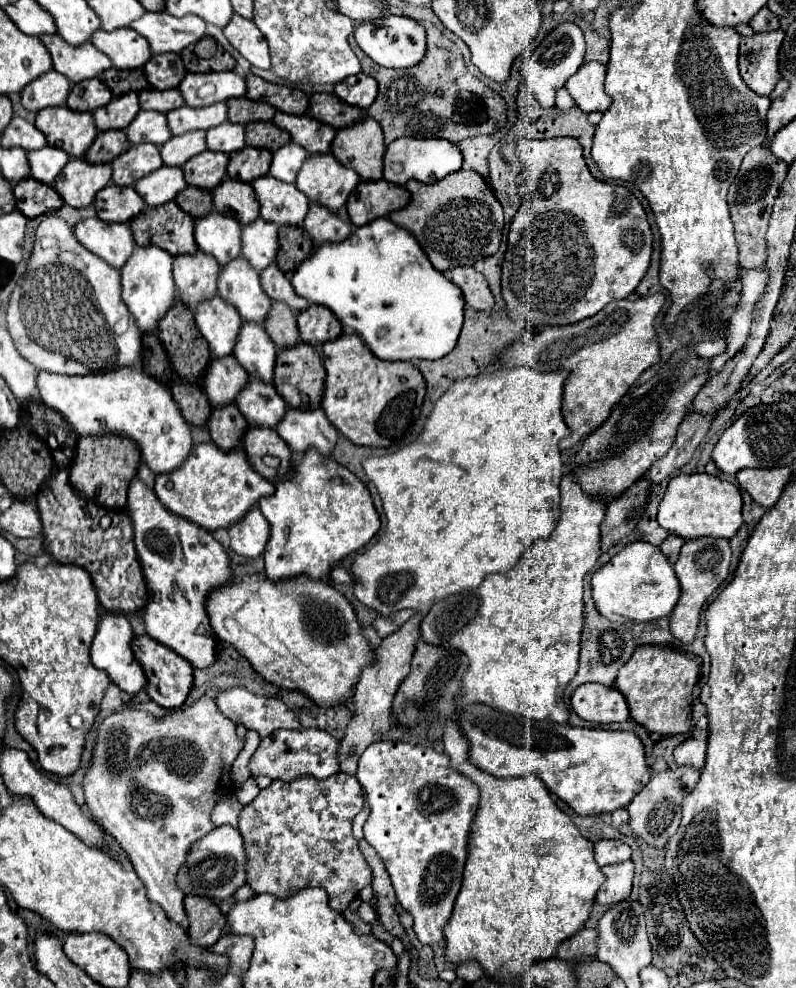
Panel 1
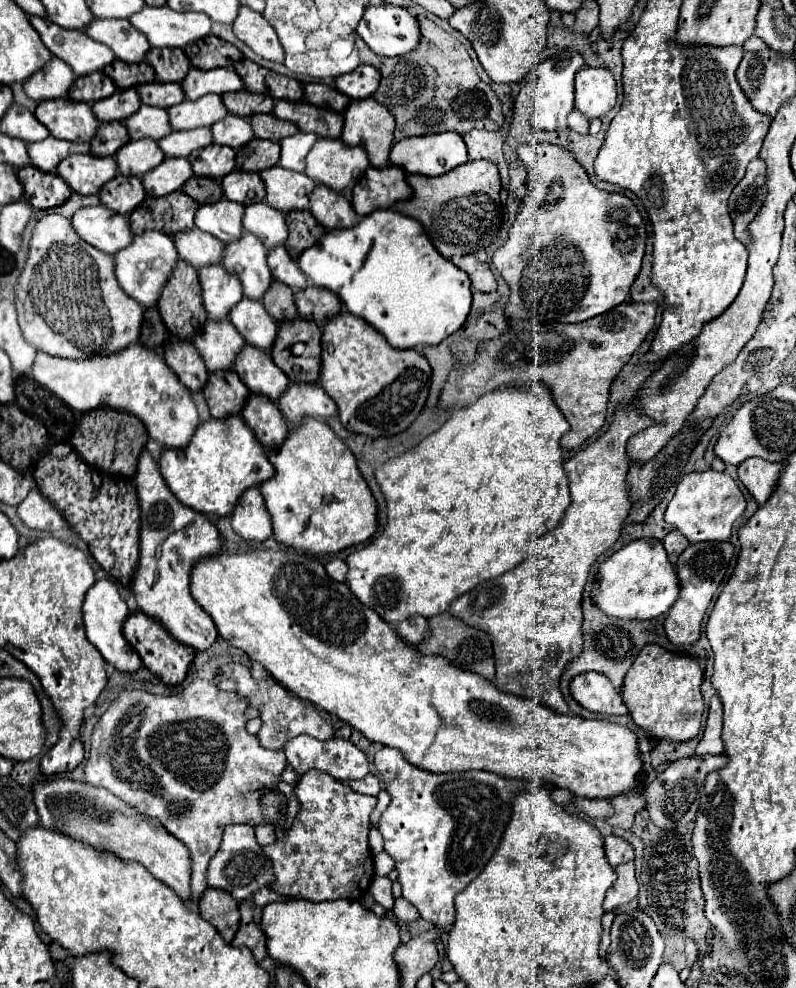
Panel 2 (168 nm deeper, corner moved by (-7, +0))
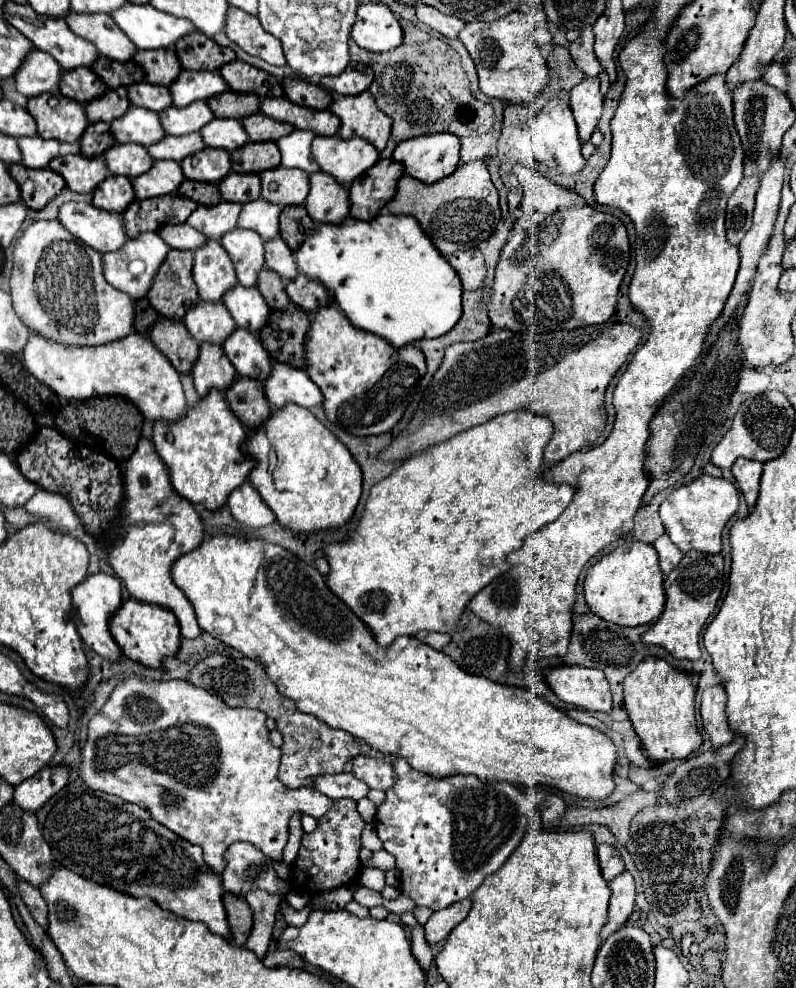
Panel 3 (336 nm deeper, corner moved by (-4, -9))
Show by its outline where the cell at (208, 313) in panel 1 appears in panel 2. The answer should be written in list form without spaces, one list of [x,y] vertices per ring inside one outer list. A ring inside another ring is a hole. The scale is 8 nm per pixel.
[[[210,265],[198,271],[202,285],[202,299],[208,311],[208,319],[224,321],[230,309],[242,301],[242,285],[236,277],[224,271],[222,265]]]

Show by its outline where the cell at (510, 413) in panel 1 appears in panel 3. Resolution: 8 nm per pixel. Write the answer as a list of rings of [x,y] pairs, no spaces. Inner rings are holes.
[[[507,412],[507,414],[491,418],[489,422],[481,424],[481,426],[473,426],[469,430],[463,430],[461,434],[453,436],[451,440],[441,442],[437,446],[431,446],[427,452],[411,456],[397,470],[393,470],[385,480],[377,482],[371,488],[371,494],[369,494],[367,504],[365,504],[365,512],[363,512],[359,524],[355,526],[355,530],[351,532],[351,536],[345,542],[327,544],[325,556],[329,562],[329,574],[327,574],[329,590],[335,592],[337,598],[341,598],[343,604],[347,604],[353,610],[353,614],[373,632],[375,640],[379,640],[379,646],[387,648],[397,636],[405,636],[405,634],[415,636],[421,630],[451,634],[455,630],[457,622],[461,620],[461,614],[467,608],[469,600],[481,588],[485,588],[491,580],[495,580],[499,574],[509,570],[511,564],[505,560],[505,556],[509,552],[519,550],[531,534],[539,532],[543,526],[555,522],[563,514],[563,510],[569,506],[575,490],[569,484],[543,482],[543,478],[541,478],[541,474],[543,474],[543,450],[545,450],[547,442],[551,440],[551,434],[553,434],[553,424],[547,422],[547,418],[535,416],[531,412]],[[485,560],[491,560],[491,564],[485,566],[483,564]]]

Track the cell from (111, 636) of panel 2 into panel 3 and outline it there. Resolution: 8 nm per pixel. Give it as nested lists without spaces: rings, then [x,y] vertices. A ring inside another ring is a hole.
[[[97,572],[85,578],[85,582],[79,582],[71,590],[71,600],[73,600],[73,614],[75,614],[75,626],[81,636],[81,640],[95,650],[99,656],[107,660],[119,660],[121,650],[115,644],[111,632],[109,632],[109,618],[113,616],[115,610],[121,606],[121,582],[115,576],[109,576],[105,572]]]

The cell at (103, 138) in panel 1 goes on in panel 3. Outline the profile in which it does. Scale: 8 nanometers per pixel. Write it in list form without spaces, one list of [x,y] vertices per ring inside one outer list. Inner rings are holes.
[[[95,122],[89,124],[87,130],[83,132],[79,146],[81,146],[81,154],[83,156],[101,156],[107,148],[111,148],[115,144],[113,136],[111,136],[111,126],[107,122]]]

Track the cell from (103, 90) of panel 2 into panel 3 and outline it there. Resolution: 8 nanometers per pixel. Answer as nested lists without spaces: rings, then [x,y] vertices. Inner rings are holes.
[[[81,66],[79,70],[65,70],[63,82],[59,82],[59,88],[63,96],[73,98],[81,104],[101,96],[107,90],[107,86],[99,82],[99,76],[87,66]]]

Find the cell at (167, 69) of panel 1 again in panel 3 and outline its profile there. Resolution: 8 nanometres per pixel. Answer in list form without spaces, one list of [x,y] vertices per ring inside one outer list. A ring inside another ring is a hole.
[[[137,50],[133,60],[143,66],[145,80],[151,84],[169,86],[181,72],[179,60],[175,58],[175,50]]]

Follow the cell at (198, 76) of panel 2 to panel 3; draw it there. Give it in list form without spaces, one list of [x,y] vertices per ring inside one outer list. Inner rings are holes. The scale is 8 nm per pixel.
[[[181,70],[179,80],[175,80],[171,86],[173,106],[189,106],[195,100],[207,100],[211,96],[217,96],[227,90],[225,80],[219,72],[207,72],[207,70]]]

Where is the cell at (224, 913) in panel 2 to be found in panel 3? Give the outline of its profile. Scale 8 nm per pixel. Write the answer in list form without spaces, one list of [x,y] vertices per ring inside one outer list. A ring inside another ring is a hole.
[[[225,894],[223,896],[223,904],[229,916],[229,926],[231,926],[231,934],[233,934],[233,942],[237,946],[245,946],[249,934],[251,934],[251,926],[253,926],[253,914],[251,908],[247,906],[245,898],[241,900],[235,894]]]

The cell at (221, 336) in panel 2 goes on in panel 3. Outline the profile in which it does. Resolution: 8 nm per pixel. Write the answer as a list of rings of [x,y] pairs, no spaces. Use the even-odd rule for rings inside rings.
[[[199,300],[199,304],[187,310],[187,314],[183,316],[183,324],[189,328],[197,344],[223,344],[223,340],[235,330],[235,322],[223,302]]]

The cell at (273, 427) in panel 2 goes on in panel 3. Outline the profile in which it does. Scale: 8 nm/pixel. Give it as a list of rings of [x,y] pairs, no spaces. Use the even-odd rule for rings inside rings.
[[[239,376],[227,390],[225,398],[233,410],[233,414],[241,420],[247,430],[259,428],[263,420],[269,418],[271,408],[263,392],[263,384],[253,378]]]

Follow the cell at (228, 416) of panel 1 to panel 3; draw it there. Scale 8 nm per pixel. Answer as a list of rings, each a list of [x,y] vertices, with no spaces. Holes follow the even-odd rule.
[[[209,342],[201,344],[199,348],[199,356],[191,368],[191,376],[199,396],[205,396],[211,388],[225,390],[227,386],[231,386],[235,368],[231,366],[227,354],[223,354],[223,348]]]

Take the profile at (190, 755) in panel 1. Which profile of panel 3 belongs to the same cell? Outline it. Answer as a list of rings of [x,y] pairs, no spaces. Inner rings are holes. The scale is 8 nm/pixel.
[[[127,678],[127,680],[123,680],[123,682],[119,682],[115,686],[115,690],[113,690],[111,698],[107,700],[107,704],[89,722],[89,732],[87,732],[87,742],[83,746],[79,776],[81,776],[81,780],[91,790],[113,794],[113,796],[123,798],[125,802],[133,802],[137,806],[145,806],[151,812],[151,816],[157,822],[161,822],[165,828],[169,828],[171,832],[179,834],[187,842],[201,846],[205,862],[211,866],[211,870],[223,870],[225,868],[225,850],[233,842],[239,842],[239,840],[251,842],[253,846],[257,846],[271,860],[281,860],[283,848],[287,844],[287,826],[289,826],[291,814],[301,812],[301,814],[309,814],[313,818],[321,818],[323,814],[327,814],[327,810],[331,810],[333,800],[327,798],[327,796],[323,796],[319,790],[313,790],[313,788],[289,790],[287,786],[283,786],[279,782],[277,770],[279,770],[279,762],[281,762],[281,750],[271,744],[271,740],[269,740],[269,728],[267,728],[265,720],[267,720],[267,716],[263,712],[251,710],[251,708],[229,708],[229,706],[225,706],[225,702],[219,696],[213,696],[207,690],[189,686],[185,680],[145,682],[145,680],[139,680],[139,678]]]

